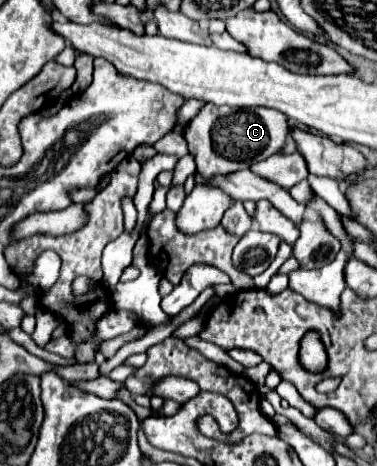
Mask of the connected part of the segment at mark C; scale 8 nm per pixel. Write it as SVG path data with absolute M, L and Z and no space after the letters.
M206 104L196 118L186 126L184 138L190 154L196 156L198 174L210 180L214 174L230 174L248 168L254 160L264 160L278 154L292 134L288 116L272 108L232 108Z

